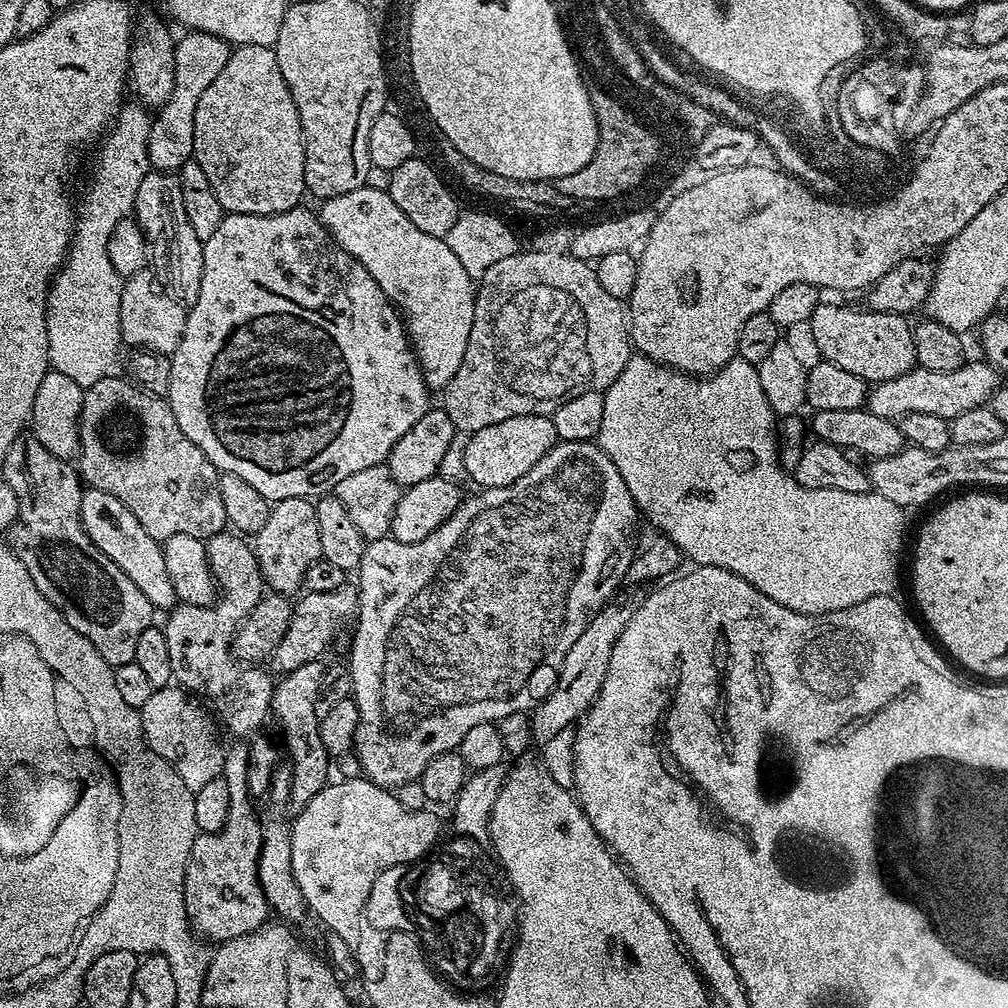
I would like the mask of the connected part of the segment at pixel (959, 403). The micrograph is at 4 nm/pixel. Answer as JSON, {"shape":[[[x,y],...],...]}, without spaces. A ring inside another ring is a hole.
{"shape":[[[983,358],[969,359],[958,370],[949,370],[946,374],[917,366],[898,378],[871,385],[866,407],[869,412],[878,414],[878,418],[887,420],[896,420],[906,414],[934,414],[950,422],[965,410],[985,407],[1001,383],[1001,373]]]}

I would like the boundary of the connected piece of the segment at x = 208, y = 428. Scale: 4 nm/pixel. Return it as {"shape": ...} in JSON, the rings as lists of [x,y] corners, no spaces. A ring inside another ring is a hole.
{"shape":[[[297,206],[282,214],[270,214],[269,216],[238,214],[237,212],[224,215],[222,222],[218,222],[218,230],[214,230],[214,234],[210,234],[210,238],[204,241],[202,286],[198,294],[198,302],[193,308],[187,309],[188,317],[186,318],[186,330],[182,334],[182,342],[178,346],[178,350],[173,352],[170,357],[172,369],[170,370],[169,390],[166,399],[172,408],[174,418],[178,418],[178,426],[182,426],[182,434],[186,434],[186,438],[190,438],[190,442],[194,442],[194,446],[198,446],[198,450],[202,450],[202,454],[206,454],[206,458],[210,458],[210,462],[217,470],[238,474],[238,478],[250,482],[250,486],[254,486],[254,490],[258,490],[258,494],[265,496],[269,502],[294,498],[295,496],[319,498],[336,489],[338,482],[342,482],[342,478],[350,478],[350,474],[358,474],[358,470],[366,470],[375,464],[384,464],[392,452],[392,447],[398,442],[398,438],[402,438],[402,434],[406,434],[406,430],[410,430],[414,426],[414,422],[418,422],[418,418],[422,418],[422,414],[427,412],[430,407],[430,401],[428,401],[430,389],[424,383],[424,373],[420,370],[420,364],[416,360],[416,354],[408,339],[406,325],[396,305],[382,290],[382,286],[378,286],[378,282],[374,282],[374,278],[370,278],[370,270],[366,270],[366,266],[362,266],[362,262],[358,262],[346,250],[342,250],[342,246],[336,244],[336,239],[326,230],[319,215],[313,209],[311,212],[310,209],[304,207]]]}

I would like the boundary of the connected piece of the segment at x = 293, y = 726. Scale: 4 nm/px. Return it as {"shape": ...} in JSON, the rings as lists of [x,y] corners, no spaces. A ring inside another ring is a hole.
{"shape":[[[317,662],[298,666],[298,670],[287,673],[284,680],[275,685],[272,690],[271,715],[276,716],[280,728],[284,731],[284,744],[288,747],[288,756],[292,759],[290,771],[292,773],[292,794],[290,804],[299,810],[306,806],[314,794],[318,794],[329,783],[328,763],[330,757],[326,746],[322,744],[320,720],[314,714],[314,698],[318,694],[318,686],[322,682],[325,665]]]}

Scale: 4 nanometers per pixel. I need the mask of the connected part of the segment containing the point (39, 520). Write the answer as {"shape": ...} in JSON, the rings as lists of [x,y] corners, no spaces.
{"shape":[[[22,434],[14,438],[14,446],[6,454],[6,462],[2,465],[2,478],[18,494],[18,518],[10,529],[10,540],[18,549],[18,555],[26,570],[30,570],[30,578],[34,578],[34,586],[46,594],[46,598],[82,634],[82,638],[90,638],[94,642],[94,650],[106,658],[113,668],[134,661],[134,649],[138,646],[138,638],[142,630],[153,627],[154,609],[150,598],[90,542],[86,530],[80,524],[80,507],[82,506],[82,477],[69,461],[58,458],[38,442],[31,434]]]}

